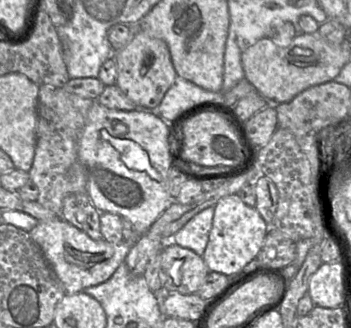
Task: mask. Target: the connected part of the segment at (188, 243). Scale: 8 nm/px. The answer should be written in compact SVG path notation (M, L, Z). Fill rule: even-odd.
M210 206L196 214L172 237L171 241L202 256L212 228L214 208L215 206Z

